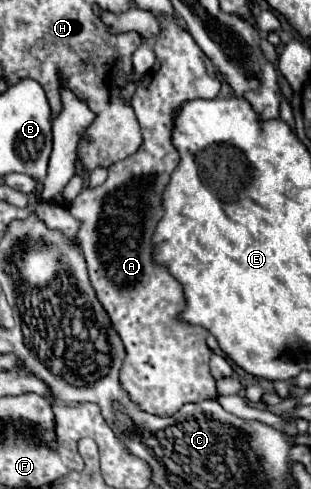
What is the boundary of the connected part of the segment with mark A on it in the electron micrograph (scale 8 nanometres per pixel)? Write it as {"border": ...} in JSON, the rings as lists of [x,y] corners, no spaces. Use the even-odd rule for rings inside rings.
{"border":[[[177,22],[163,24],[159,38],[155,42],[155,56],[157,56],[157,60],[155,60],[153,68],[137,84],[137,90],[131,100],[131,106],[135,110],[135,116],[139,120],[141,134],[143,134],[141,148],[135,154],[131,154],[129,158],[109,166],[107,180],[101,186],[85,188],[69,204],[69,214],[75,220],[79,220],[77,240],[83,250],[83,256],[87,260],[91,284],[127,350],[127,356],[125,356],[125,362],[121,368],[121,384],[129,392],[131,400],[137,402],[145,412],[169,416],[169,414],[175,414],[179,410],[179,406],[183,406],[185,402],[201,402],[201,400],[217,398],[215,378],[211,376],[211,370],[209,370],[211,350],[205,342],[209,336],[209,330],[203,326],[183,322],[179,318],[179,314],[187,308],[183,284],[177,278],[173,278],[173,274],[167,270],[167,266],[155,262],[153,234],[165,212],[163,210],[163,192],[171,180],[173,170],[179,166],[179,152],[171,140],[175,118],[177,118],[181,106],[189,100],[217,98],[221,82],[217,80],[217,72],[215,72],[213,64],[209,62],[209,58],[193,42],[191,34],[187,30],[183,30]]]}

